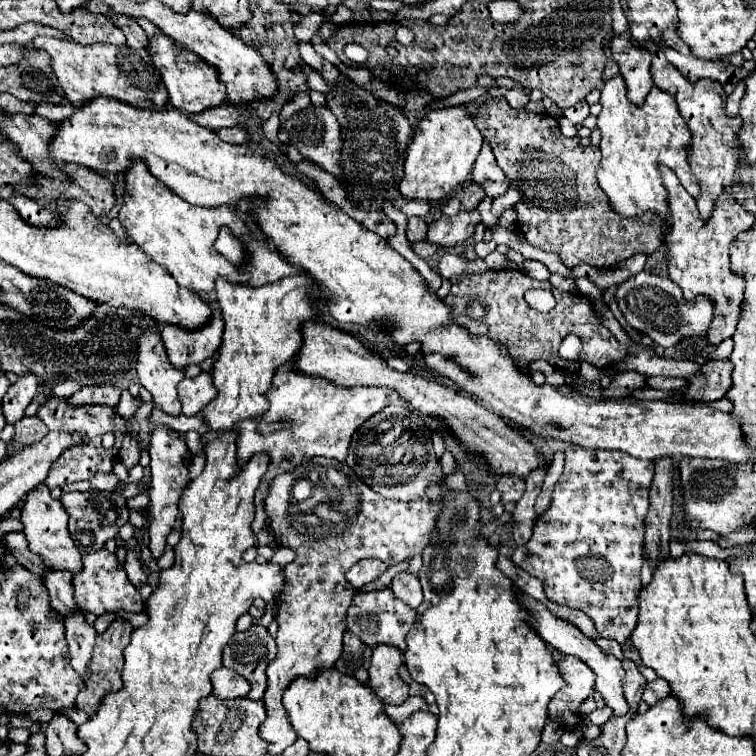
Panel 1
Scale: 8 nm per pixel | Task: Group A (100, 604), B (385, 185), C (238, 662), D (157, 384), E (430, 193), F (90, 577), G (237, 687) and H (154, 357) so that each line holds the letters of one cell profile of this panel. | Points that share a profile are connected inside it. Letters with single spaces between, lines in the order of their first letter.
A F
B
C
D H
E
G

